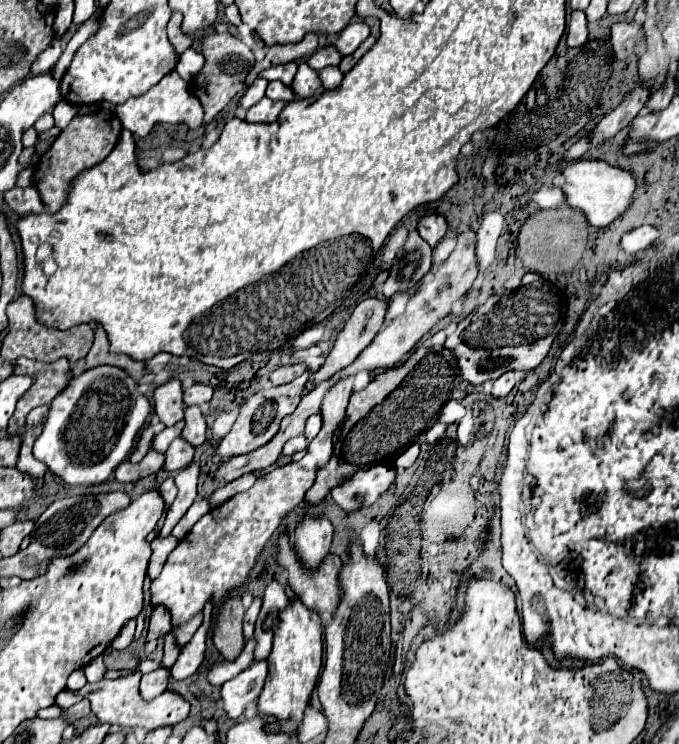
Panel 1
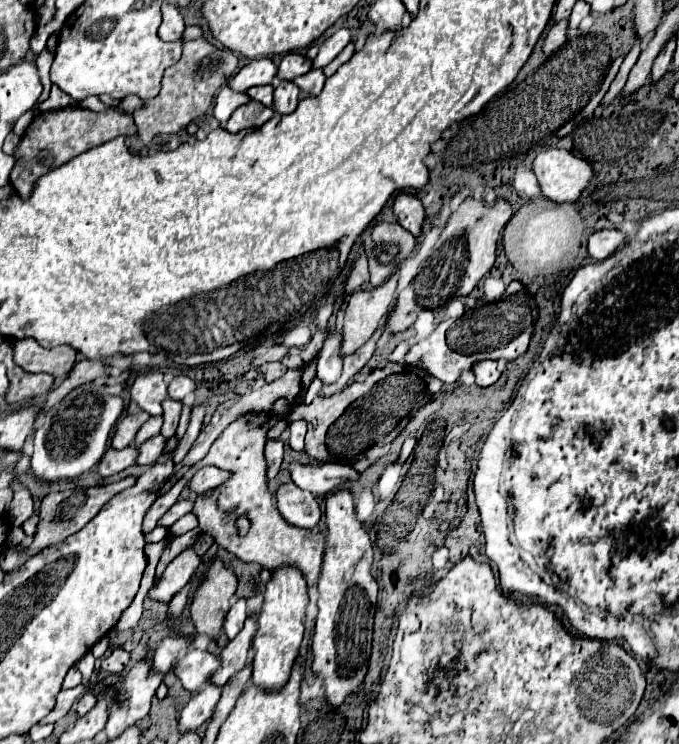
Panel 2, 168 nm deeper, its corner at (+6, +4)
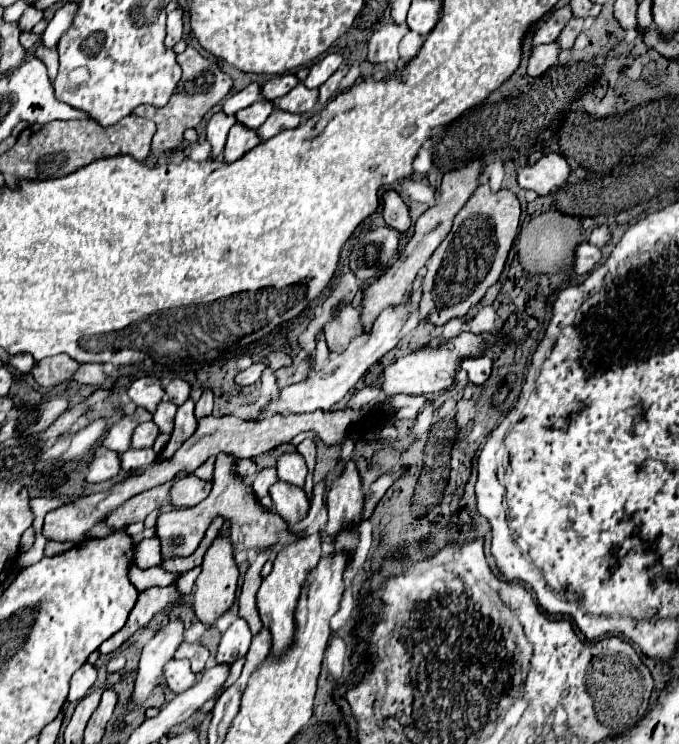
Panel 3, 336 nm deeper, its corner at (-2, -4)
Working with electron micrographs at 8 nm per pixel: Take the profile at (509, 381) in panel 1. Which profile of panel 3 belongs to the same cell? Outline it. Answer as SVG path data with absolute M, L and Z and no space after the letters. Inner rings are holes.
M484 352L478 358L470 358L470 360L462 360L462 370L466 370L468 380L472 384L484 384L490 378L490 370L492 370L492 360L490 356Z

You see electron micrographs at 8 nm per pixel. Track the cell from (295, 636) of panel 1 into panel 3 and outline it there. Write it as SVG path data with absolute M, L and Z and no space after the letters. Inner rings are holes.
M310 534L310 536L300 536L294 540L294 544L288 544L286 548L280 548L272 566L272 572L262 578L262 586L258 590L258 610L262 624L270 628L272 632L272 652L282 654L290 644L294 636L294 608L298 604L298 596L302 590L302 584L306 580L306 574L318 564L320 560L320 544L322 538L320 534Z

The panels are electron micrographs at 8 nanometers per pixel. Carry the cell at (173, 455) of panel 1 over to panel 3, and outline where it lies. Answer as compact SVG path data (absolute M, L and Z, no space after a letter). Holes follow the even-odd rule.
M144 448L144 450L126 450L120 454L122 460L122 470L124 472L136 472L140 470L140 466L148 466L154 462L154 450L152 448Z

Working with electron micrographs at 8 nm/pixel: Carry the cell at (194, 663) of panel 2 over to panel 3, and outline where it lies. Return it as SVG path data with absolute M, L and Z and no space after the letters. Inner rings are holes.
M170 660L170 662L166 662L164 680L166 680L168 688L174 694L180 694L180 692L186 692L188 688L192 688L198 678L200 678L200 674L196 676L190 670L190 662L188 660Z

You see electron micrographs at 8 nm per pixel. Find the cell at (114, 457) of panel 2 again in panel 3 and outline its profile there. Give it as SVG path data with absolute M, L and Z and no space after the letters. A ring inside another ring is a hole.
M104 446L94 448L94 456L88 460L88 470L84 474L86 482L104 482L120 474L120 456Z

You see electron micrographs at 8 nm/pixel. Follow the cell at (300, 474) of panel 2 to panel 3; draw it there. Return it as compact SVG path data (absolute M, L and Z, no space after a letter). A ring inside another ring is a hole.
M286 452L276 458L276 472L278 472L278 480L290 482L302 488L308 468L306 468L304 458L298 452Z

